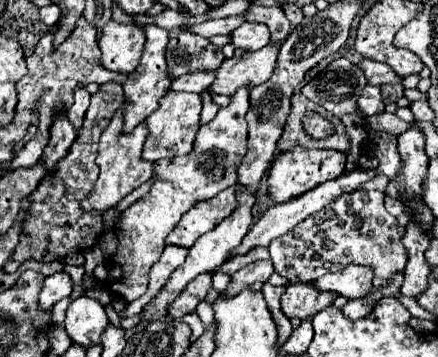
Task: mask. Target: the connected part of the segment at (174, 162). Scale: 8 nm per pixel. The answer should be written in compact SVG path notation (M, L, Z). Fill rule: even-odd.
M238 89L238 93L230 97L230 105L222 107L208 125L202 125L198 129L190 155L156 161L154 183L150 191L122 211L114 229L114 235L118 239L118 249L114 257L110 257L110 265L116 265L116 269L120 269L120 275L106 277L104 285L114 295L122 297L126 303L146 293L148 271L154 265L154 261L158 261L158 257L162 255L162 249L166 247L166 235L180 221L182 213L236 183L236 169L242 161L242 153L246 153L246 129L248 129L244 119L246 109L248 109L248 89ZM216 163L224 165L224 175L220 181L214 181L212 175Z

